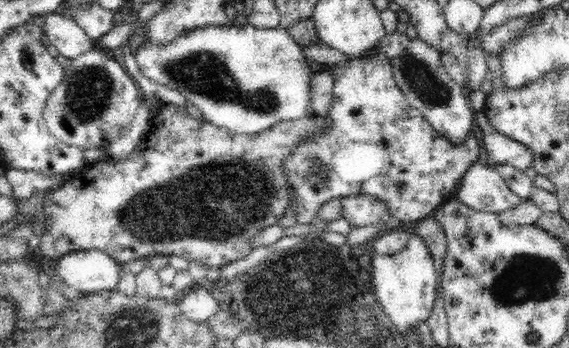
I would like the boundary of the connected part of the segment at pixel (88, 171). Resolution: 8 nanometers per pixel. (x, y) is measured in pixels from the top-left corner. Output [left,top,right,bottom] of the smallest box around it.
[33,69,335,267]

